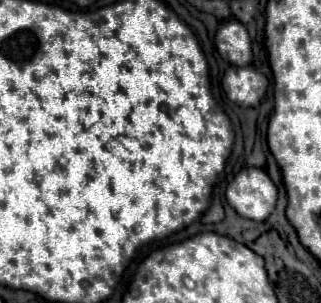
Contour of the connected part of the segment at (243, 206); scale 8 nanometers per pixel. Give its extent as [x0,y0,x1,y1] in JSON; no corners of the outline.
[227,168,277,220]

